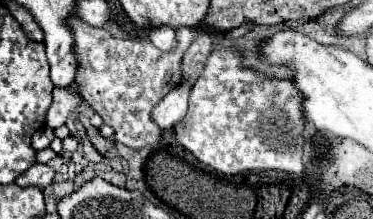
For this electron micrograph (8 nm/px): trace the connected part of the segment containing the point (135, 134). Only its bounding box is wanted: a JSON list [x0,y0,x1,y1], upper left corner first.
[70,17,200,149]

